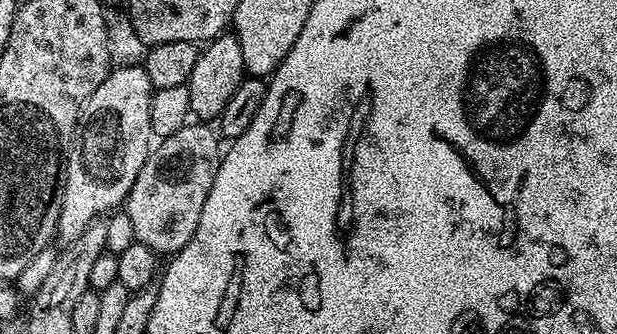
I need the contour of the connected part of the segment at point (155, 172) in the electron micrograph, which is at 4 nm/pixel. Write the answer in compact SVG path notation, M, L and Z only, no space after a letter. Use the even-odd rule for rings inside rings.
M189 121L185 127L178 129L178 133L159 140L142 165L128 194L126 210L134 227L135 242L146 245L155 251L157 256L168 257L182 250L190 237L194 237L194 229L198 229L198 217L202 217L202 205L206 205L206 197L214 185L222 154L222 143L217 132L213 128L212 132L208 127L211 126L204 121Z

